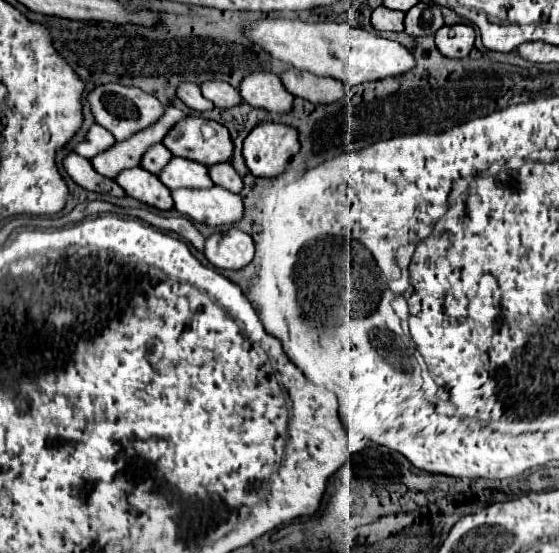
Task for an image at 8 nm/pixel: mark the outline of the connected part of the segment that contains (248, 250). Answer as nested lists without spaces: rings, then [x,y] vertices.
[[[237,227],[219,229],[205,239],[205,257],[217,269],[243,269],[255,255],[251,235]]]

